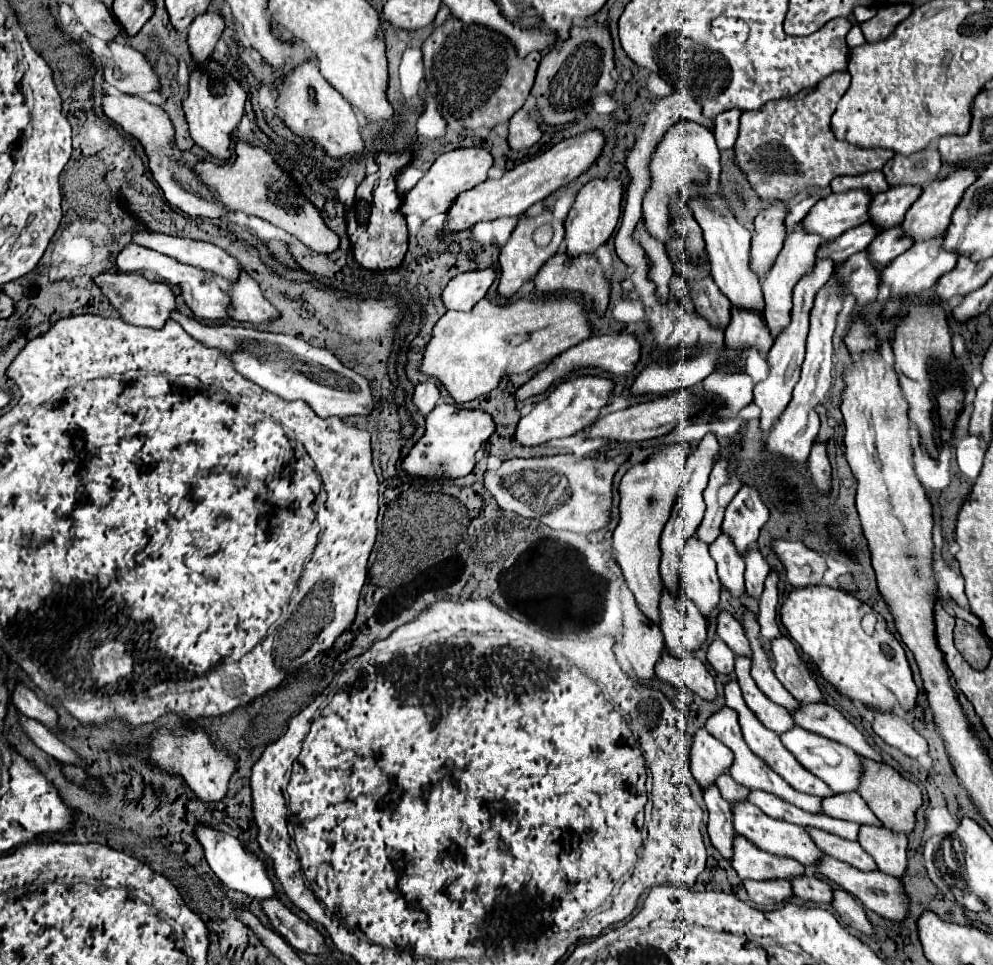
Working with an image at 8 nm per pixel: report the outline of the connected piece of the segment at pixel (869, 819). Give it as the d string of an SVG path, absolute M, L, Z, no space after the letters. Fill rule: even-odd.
M837 793L827 799L823 799L823 813L837 817L837 819L847 819L855 823L873 823L881 825L879 819L871 813L867 803L861 799L859 793Z

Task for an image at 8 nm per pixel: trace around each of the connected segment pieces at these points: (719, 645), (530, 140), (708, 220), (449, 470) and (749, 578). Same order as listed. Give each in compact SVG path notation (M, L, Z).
M715 637L715 641L707 647L707 661L709 661L709 665L711 665L717 673L729 675L729 673L733 671L735 655L733 655L733 651L727 647L727 643L723 643L719 637Z
M517 111L509 121L509 147L513 151L525 151L541 139L541 131L535 121L527 119L527 111Z
M721 191L715 197L703 195L703 199L699 199L699 195L695 195L695 199L691 199L689 207L693 207L693 215L703 229L703 239L705 239L709 263L711 263L711 277L713 277L715 285L731 301L733 307L743 307L747 311L755 311L765 321L765 315L763 315L765 301L763 301L761 285L759 285L759 279L749 271L751 233L735 221L735 215L729 209L723 209Z
M449 403L437 405L425 417L425 433L413 445L409 455L401 461L401 469L419 479L459 479L471 473L475 465L475 453L495 433L491 415L483 411L467 411Z
M751 547L751 551L747 551L747 555L743 559L745 559L745 565L747 565L745 589L747 589L749 595L759 599L759 595L763 591L763 581L765 581L767 573L769 573L769 565L763 559L763 555L759 553L757 547Z

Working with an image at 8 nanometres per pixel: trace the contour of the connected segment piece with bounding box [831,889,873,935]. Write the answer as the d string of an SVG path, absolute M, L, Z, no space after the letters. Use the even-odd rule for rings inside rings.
M833 889L831 907L839 913L839 917L841 917L841 921L843 921L845 925L849 925L849 927L853 927L853 929L857 929L857 931L861 931L861 933L865 933L865 935L871 935L871 933L873 933L873 931L871 931L873 927L871 927L871 923L867 921L863 907L861 907L847 891L843 891L843 889Z

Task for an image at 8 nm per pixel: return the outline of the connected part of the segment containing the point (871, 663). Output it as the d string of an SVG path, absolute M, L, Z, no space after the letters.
M827 585L801 587L789 593L781 607L781 623L801 651L811 657L817 665L821 677L831 683L843 697L859 701L861 705L875 711L893 711L897 701L901 701L903 711L911 711L917 703L917 685L911 675L909 661L905 657L901 641L887 629L885 619L877 613L873 631L863 629L863 615L873 609L847 595L839 589Z

